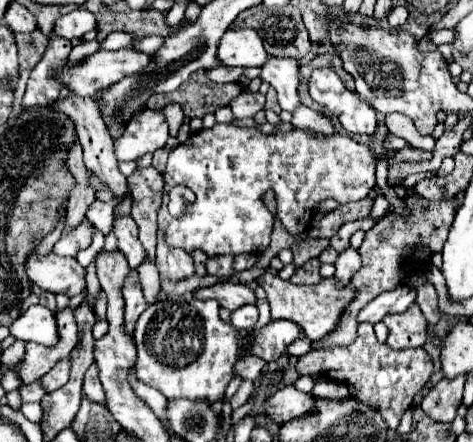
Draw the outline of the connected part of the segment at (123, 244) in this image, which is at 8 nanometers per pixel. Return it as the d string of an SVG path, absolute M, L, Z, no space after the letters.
M116 214L112 222L112 232L118 238L118 248L126 254L130 268L138 268L146 258L146 252L138 240L138 226L130 214Z

